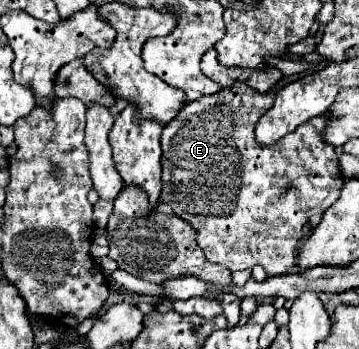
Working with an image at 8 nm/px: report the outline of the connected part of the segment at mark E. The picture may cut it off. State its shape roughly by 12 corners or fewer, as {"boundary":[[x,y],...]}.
{"boundary":[[237,81],[163,129],[207,261],[285,275],[341,193],[329,115],[263,147]]}

